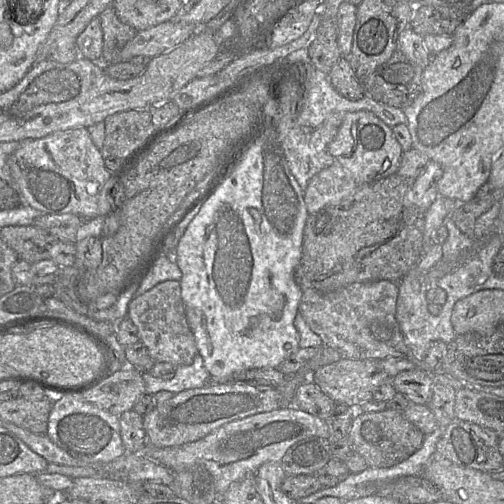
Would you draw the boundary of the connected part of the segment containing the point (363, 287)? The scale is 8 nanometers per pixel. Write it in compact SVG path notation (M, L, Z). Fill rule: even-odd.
M391 280L355 283L333 292L307 289L303 291L299 311L321 338L323 346L337 350L343 358L383 360L399 357L413 361L412 351L405 344L396 319L398 295L398 281Z

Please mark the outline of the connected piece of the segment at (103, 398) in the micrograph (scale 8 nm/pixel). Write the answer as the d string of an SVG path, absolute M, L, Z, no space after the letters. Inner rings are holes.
M125 367L85 392L83 398L117 417L132 410L137 400L146 394L143 372Z

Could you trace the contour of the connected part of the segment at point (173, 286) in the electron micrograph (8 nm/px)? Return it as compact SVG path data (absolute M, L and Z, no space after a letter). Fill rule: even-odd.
M163 281L145 293L135 295L128 305L127 317L136 325L139 339L154 363L167 362L175 367L193 363L198 350L186 318L180 281Z

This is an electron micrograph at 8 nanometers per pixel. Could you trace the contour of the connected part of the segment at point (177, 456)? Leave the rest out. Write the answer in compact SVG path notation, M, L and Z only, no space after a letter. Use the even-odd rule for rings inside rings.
M291 405L229 422L204 438L181 446L158 448L146 444L141 454L173 473L204 467L222 497L234 482L255 474L267 462L282 462L292 445L309 437L329 439L328 422Z

